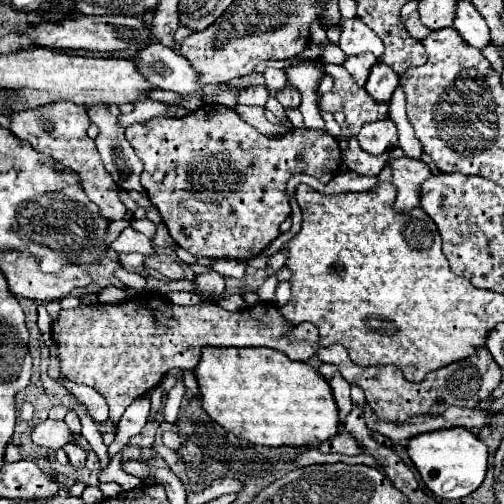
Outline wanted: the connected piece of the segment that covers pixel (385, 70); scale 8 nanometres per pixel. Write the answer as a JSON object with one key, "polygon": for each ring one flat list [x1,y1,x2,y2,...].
{"polygon":[[375,64,371,68,369,80,365,84,365,90,377,100,377,102,387,102,391,100,395,88,399,86,399,76,385,64]]}

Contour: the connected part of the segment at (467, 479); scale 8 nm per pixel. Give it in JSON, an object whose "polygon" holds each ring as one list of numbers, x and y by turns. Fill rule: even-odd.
{"polygon":[[447,428,437,432,417,434,407,444,407,454,415,464,425,486,439,498,459,500,471,494,487,472,487,446,465,428]]}

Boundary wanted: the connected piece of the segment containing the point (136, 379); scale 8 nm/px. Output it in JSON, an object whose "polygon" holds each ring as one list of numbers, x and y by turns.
{"polygon":[[143,294,141,298,123,302,123,304,89,304,77,306,73,310,61,310,59,318,53,322,53,342,59,348,61,358,61,374,77,384,87,384,95,388,109,406,109,420,117,426,125,408,145,396,151,388,155,388,169,370,173,368,195,368,201,358,203,346,269,346,285,352,291,360,309,360,317,350,311,342,291,342,287,340,287,332,295,328,295,324,287,322,279,312,275,302,263,302,251,306,247,310,227,312,217,304,197,304,197,306,175,306,167,300,161,300,153,294]]}

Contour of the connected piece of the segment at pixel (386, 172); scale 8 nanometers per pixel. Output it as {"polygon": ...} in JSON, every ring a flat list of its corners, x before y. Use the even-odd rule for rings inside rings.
{"polygon":[[393,158,385,164,381,174,377,176,381,182,389,180,397,186,397,210,411,210,419,206,419,184,431,176,427,164,413,158]]}

